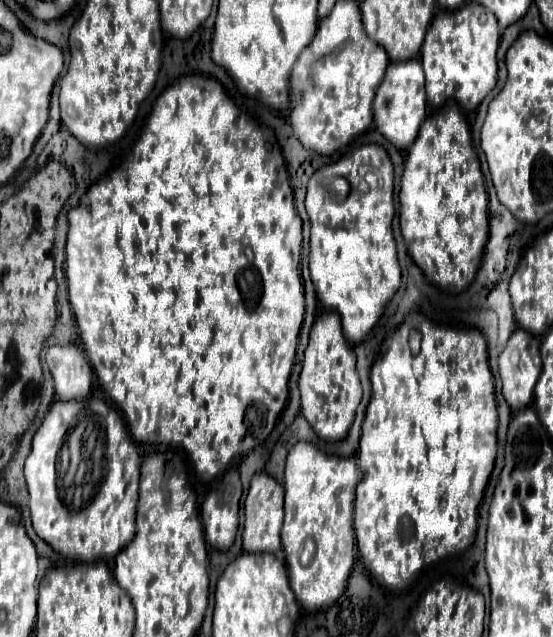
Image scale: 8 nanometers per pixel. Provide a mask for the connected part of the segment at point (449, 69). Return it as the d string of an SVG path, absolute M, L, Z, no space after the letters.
M469 1L453 11L443 9L435 15L421 47L427 101L441 107L445 101L455 99L463 111L475 111L497 81L495 57L499 37L501 33L495 15L475 1Z

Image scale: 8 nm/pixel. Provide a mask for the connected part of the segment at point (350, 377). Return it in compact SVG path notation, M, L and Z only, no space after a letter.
M323 311L317 315L309 345L303 357L303 369L299 375L301 393L301 413L321 439L341 441L355 419L357 405L361 403L361 383L355 369L353 347L341 333L341 317L335 311Z

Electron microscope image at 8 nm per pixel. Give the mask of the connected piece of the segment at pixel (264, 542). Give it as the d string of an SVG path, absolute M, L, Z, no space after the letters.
M257 471L245 499L245 525L243 525L243 551L277 553L281 549L283 527L283 485L267 471Z

